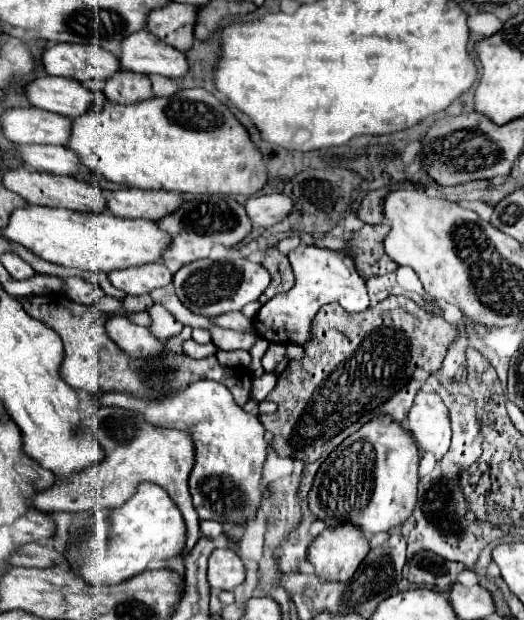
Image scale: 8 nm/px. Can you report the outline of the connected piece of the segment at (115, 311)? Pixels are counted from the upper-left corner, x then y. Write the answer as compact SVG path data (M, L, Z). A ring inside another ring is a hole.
M104 297L104 299L100 299L96 305L92 305L92 307L96 307L98 311L104 311L104 313L112 313L112 315L122 315L122 317L126 317L128 313L122 309L122 303L118 301L118 299L114 299L114 297Z

